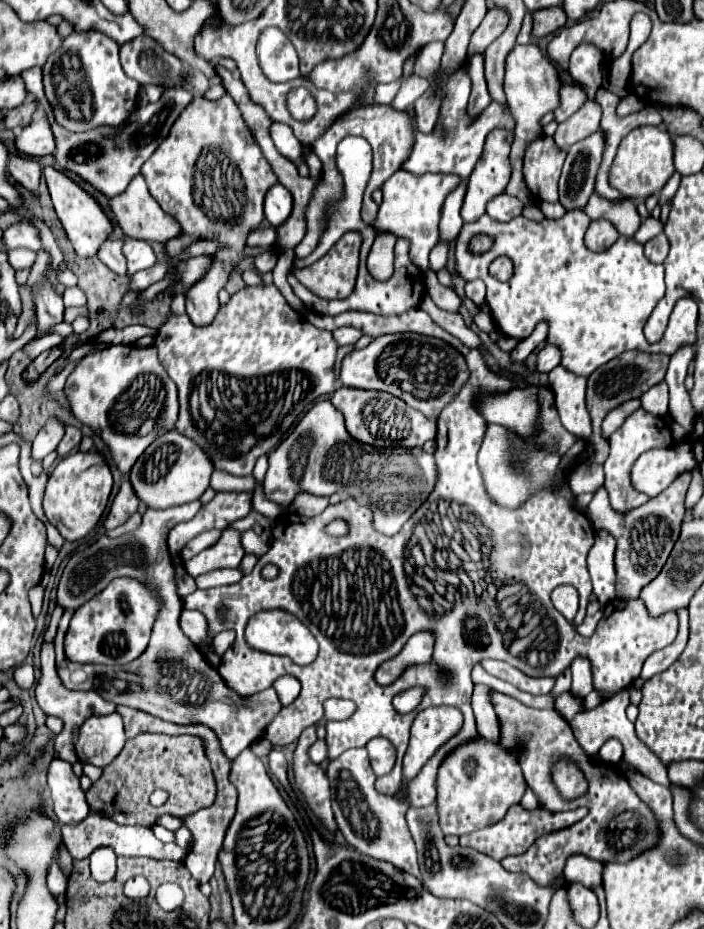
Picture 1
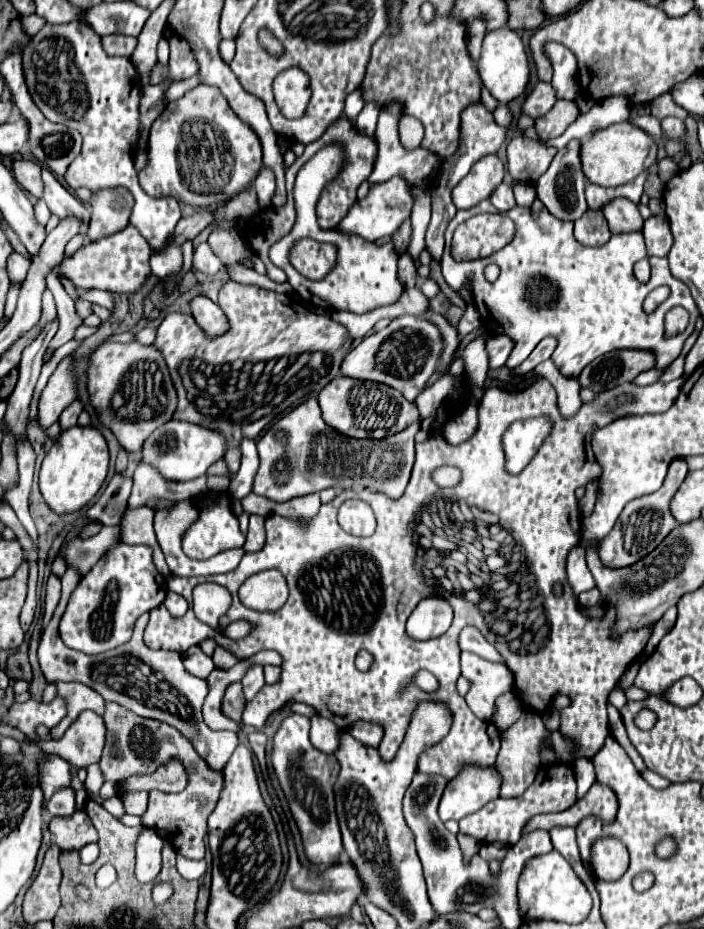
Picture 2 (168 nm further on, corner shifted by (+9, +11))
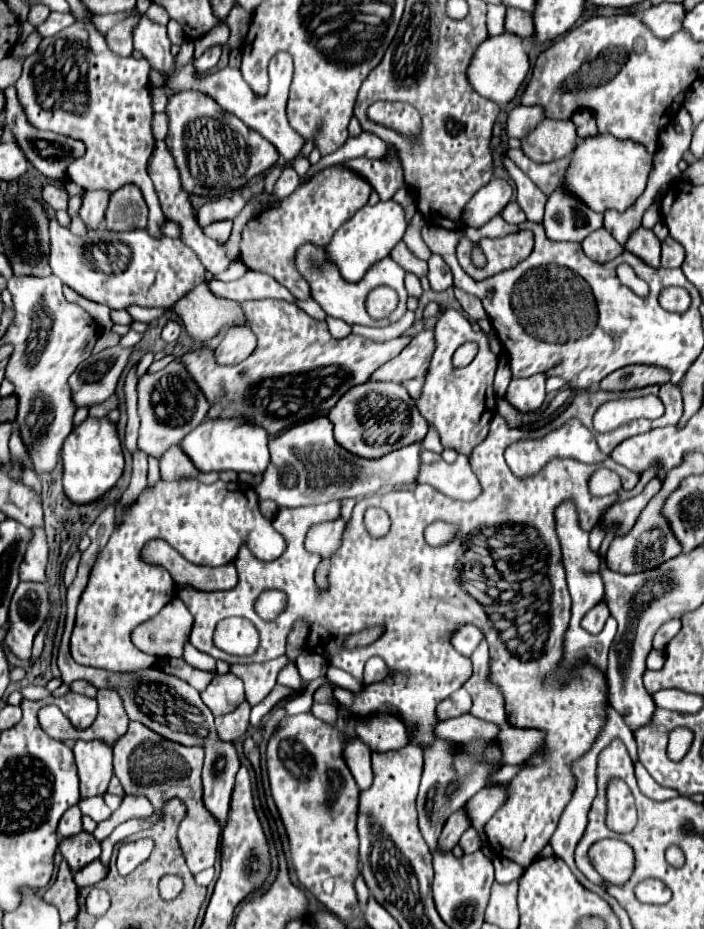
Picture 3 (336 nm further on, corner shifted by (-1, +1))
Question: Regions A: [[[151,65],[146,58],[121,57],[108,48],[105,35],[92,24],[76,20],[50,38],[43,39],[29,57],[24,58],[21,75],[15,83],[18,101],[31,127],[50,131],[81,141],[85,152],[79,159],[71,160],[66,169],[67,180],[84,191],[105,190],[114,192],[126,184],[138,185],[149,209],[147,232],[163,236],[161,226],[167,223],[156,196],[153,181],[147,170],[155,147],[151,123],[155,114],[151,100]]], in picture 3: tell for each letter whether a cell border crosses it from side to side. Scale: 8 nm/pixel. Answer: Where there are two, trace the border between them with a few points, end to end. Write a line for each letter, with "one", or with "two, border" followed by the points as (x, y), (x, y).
A: one

